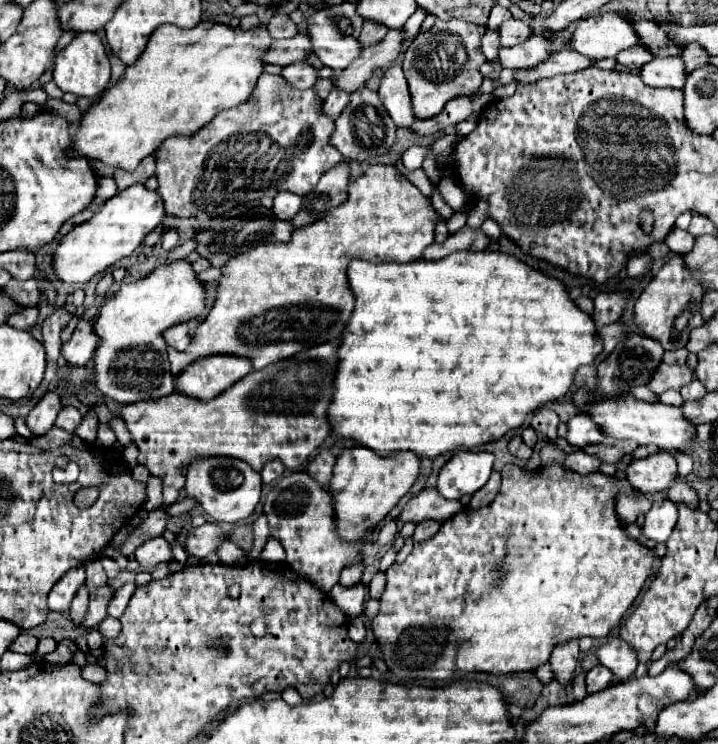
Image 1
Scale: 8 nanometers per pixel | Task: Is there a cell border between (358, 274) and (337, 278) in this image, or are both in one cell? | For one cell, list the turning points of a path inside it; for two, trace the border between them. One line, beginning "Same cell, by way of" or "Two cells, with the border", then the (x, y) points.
Two cells, with the border (340, 339), (355, 307), (355, 295), (350, 289), (347, 276), (348, 265), (353, 260)

